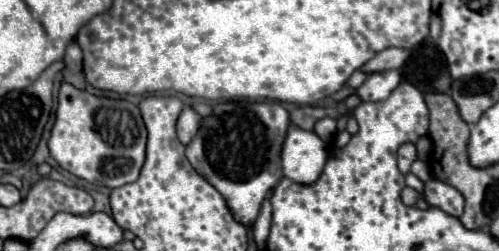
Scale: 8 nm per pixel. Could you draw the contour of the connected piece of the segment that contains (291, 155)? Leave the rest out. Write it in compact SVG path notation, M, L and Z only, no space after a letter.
M290 124L282 148L282 170L286 178L300 184L316 182L326 158L328 146L316 132Z

